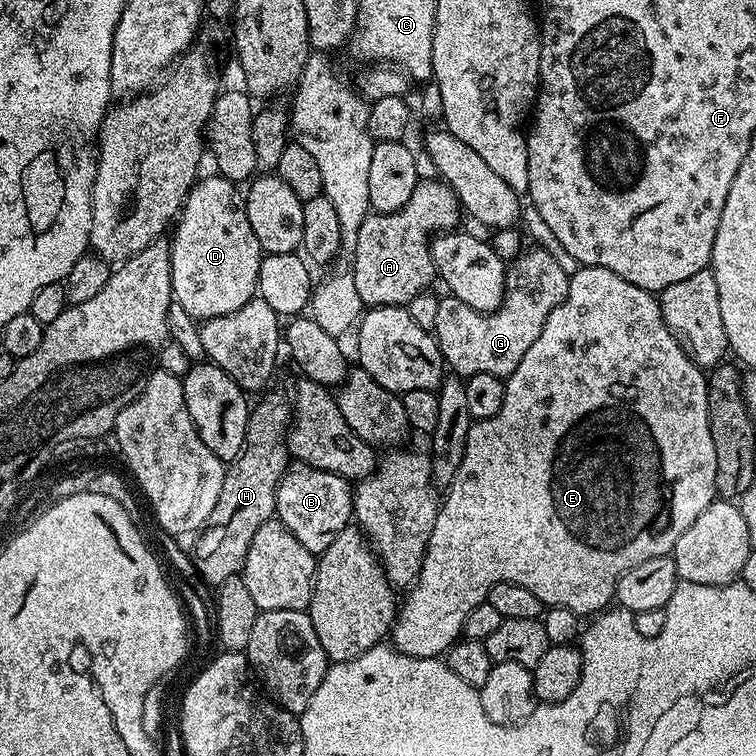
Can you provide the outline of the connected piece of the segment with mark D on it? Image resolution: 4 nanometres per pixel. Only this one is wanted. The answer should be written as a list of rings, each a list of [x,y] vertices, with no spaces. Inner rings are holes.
[[[211,175],[192,185],[170,236],[172,298],[198,322],[234,314],[254,299],[262,259],[260,243],[246,218],[241,189],[222,175]]]

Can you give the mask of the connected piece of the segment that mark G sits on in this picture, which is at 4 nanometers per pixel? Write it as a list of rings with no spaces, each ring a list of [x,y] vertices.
[[[530,248],[521,251],[507,265],[504,301],[498,310],[479,312],[450,294],[438,302],[438,322],[434,329],[436,344],[444,355],[445,365],[455,375],[467,378],[474,374],[494,374],[506,378],[514,374],[526,350],[530,350],[538,334],[542,334],[546,318],[550,318],[550,314],[566,298],[570,274],[562,270],[555,251]]]

